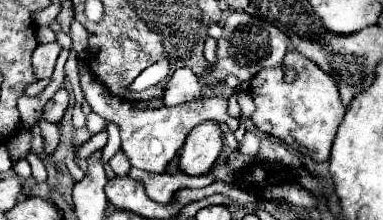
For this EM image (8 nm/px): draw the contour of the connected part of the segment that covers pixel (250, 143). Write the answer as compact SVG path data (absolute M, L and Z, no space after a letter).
M246 131L244 139L238 143L238 151L242 155L248 155L254 159L254 155L258 153L258 147L260 147L260 137L254 133L254 131Z

